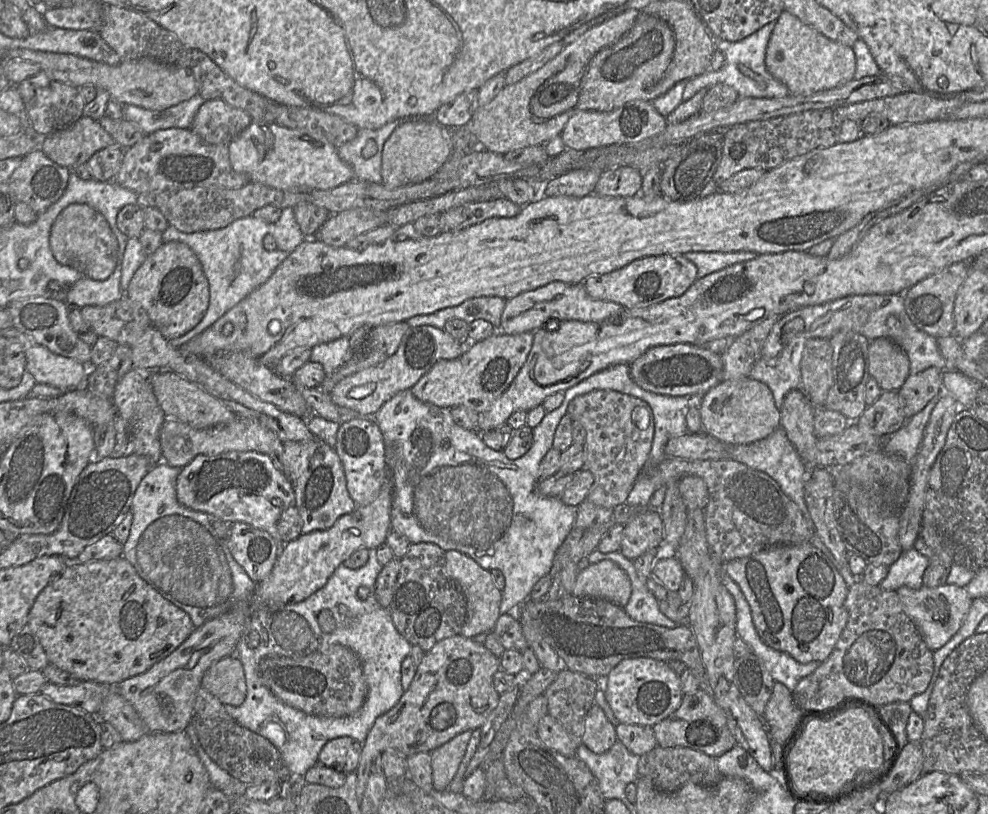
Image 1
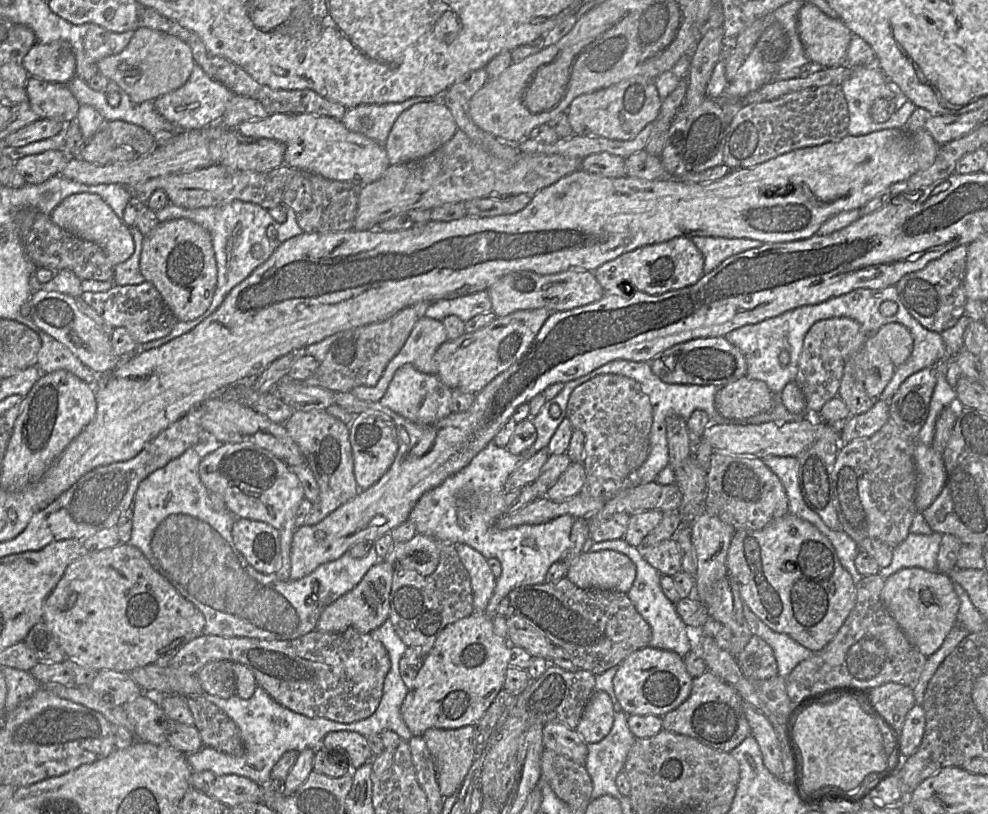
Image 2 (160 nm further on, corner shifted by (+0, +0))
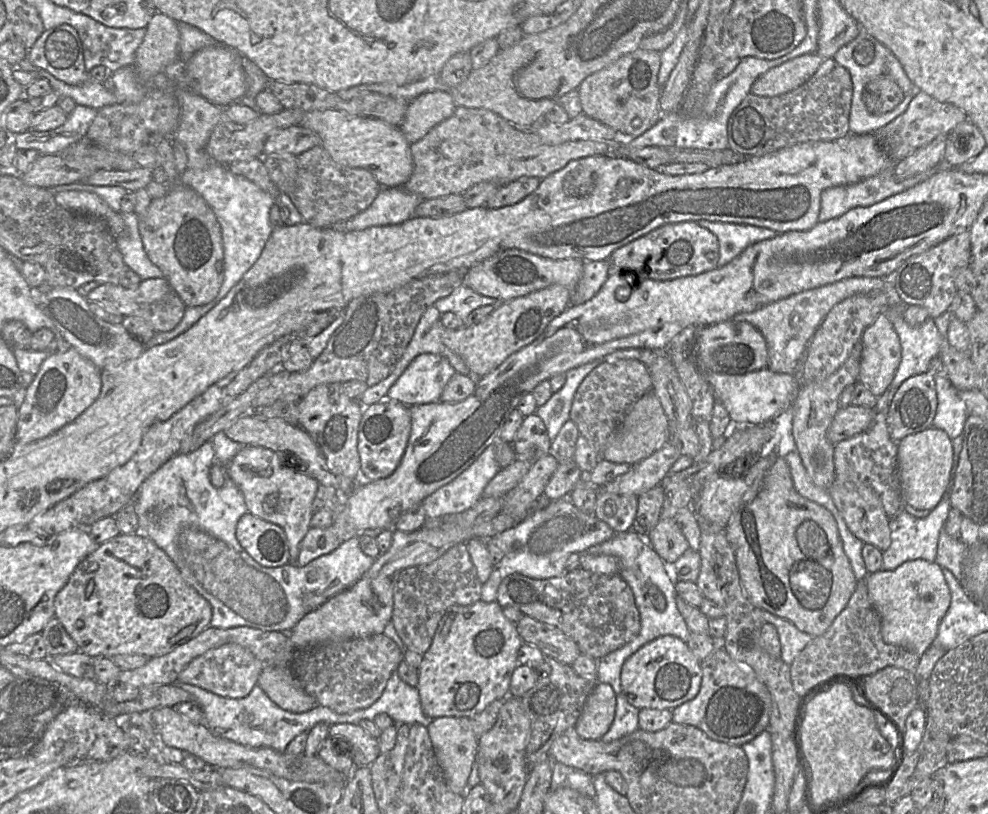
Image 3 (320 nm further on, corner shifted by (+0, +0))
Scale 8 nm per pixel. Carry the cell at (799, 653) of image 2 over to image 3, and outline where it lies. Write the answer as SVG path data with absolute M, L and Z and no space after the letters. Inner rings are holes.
M760 610L760 617L777 629L781 645L781 659L791 665L798 654L811 642L813 636L800 631L790 621L768 611Z

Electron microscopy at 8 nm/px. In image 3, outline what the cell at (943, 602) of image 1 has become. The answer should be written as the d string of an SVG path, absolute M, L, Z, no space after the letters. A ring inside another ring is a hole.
M923 559L909 560L894 570L868 573L865 579L869 599L881 618L883 640L920 657L936 638L939 624L951 602L941 566Z

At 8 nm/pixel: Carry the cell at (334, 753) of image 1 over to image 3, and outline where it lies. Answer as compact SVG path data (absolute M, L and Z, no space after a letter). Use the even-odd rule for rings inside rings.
M340 723L329 728L332 739L343 739L357 768L371 766L380 755L378 739L370 736L359 724Z

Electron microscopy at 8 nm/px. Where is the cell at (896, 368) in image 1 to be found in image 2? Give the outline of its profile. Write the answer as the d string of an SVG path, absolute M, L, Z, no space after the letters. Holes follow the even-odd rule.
M896 322L887 324L873 336L895 367L903 364L910 357L913 350L913 337L904 325Z

